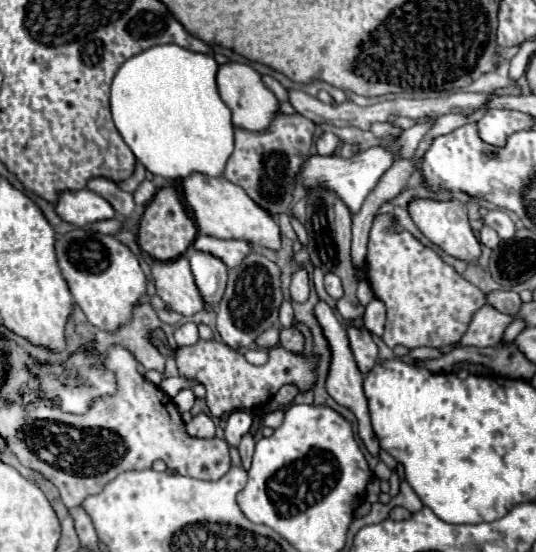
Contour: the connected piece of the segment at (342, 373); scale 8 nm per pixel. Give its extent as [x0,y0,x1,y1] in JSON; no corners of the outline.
[314,301,378,455]

